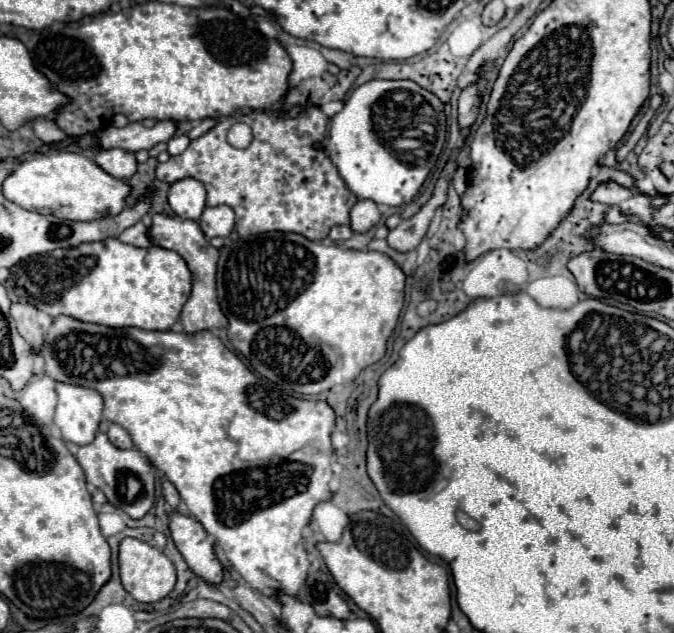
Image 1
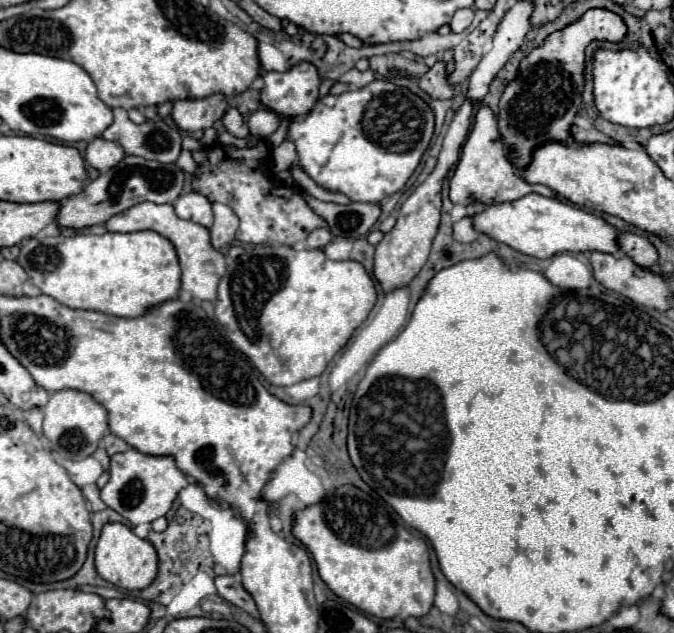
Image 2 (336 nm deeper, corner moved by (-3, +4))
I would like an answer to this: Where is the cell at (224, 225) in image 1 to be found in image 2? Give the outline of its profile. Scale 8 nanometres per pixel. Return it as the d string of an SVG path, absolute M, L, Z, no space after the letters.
M212 204L212 210L214 210L214 224L210 228L210 236L212 236L212 246L220 250L226 244L234 242L238 216L224 204Z

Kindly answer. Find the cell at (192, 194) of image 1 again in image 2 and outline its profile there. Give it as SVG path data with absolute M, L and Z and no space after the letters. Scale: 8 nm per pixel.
M198 192L178 196L178 200L174 202L174 210L184 220L192 220L206 228L212 226L212 204L208 202L206 196Z

